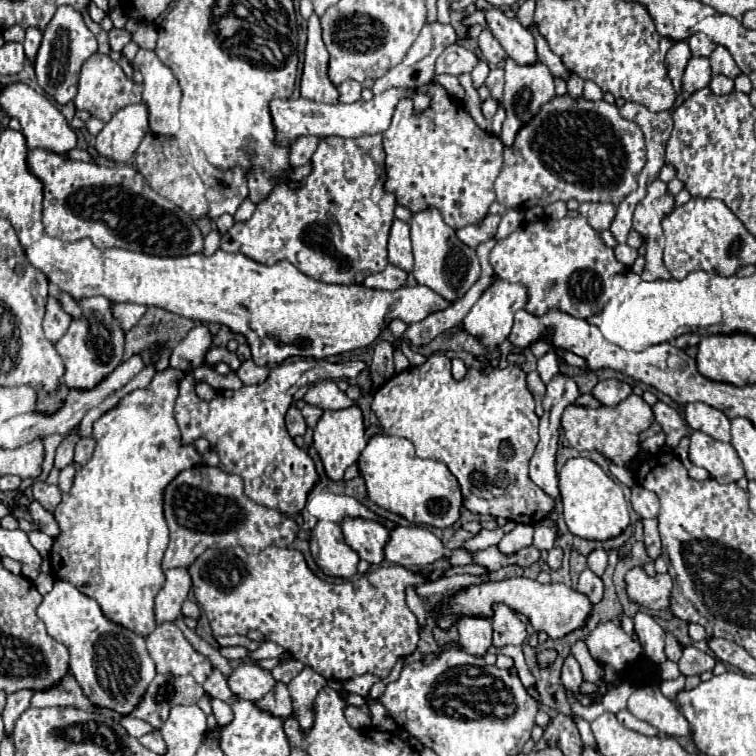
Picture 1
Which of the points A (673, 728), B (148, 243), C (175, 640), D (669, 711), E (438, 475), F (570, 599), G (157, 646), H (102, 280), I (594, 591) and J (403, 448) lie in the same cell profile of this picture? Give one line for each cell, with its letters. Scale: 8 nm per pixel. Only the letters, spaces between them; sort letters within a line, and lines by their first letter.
A D
B
C G
E J
F
H
I

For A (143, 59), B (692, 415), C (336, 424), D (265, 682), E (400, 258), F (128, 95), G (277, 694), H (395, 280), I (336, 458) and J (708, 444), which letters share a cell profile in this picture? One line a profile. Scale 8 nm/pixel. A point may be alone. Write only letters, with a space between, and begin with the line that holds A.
A
B
C I
D
E
F
G
H
J

